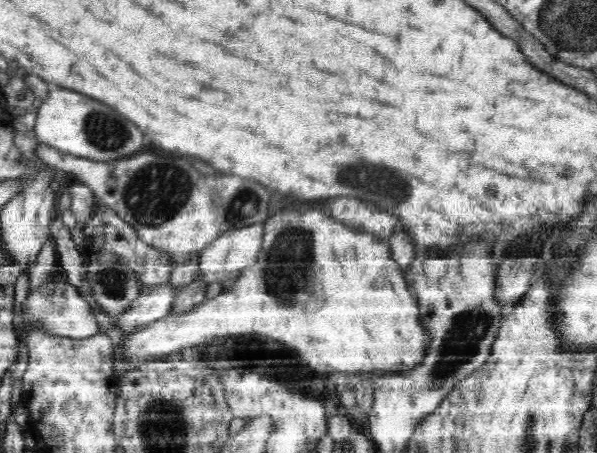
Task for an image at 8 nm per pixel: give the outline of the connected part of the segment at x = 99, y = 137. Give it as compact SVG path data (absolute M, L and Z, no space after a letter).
M54 87L41 99L33 129L41 145L45 147L102 161L128 156L144 149L142 131L124 115L120 115L114 107L92 96L66 87Z

